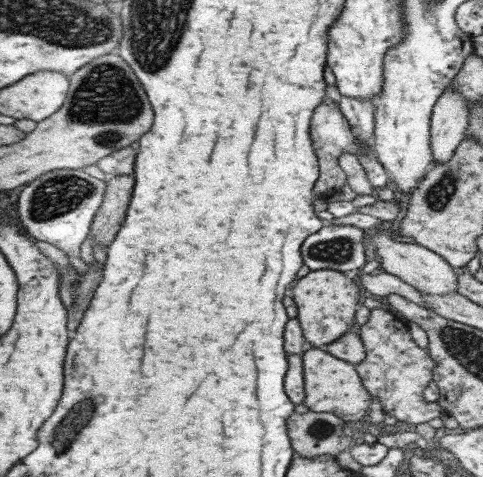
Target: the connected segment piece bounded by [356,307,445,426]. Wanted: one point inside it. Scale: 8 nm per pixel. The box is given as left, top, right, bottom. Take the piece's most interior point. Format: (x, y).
(396, 371)

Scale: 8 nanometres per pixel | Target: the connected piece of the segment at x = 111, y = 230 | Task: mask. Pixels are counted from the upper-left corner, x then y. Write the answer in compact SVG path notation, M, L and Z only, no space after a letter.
M132 174L108 178L105 204L90 234L94 238L93 245L110 246L116 241L129 215L136 187L137 177Z

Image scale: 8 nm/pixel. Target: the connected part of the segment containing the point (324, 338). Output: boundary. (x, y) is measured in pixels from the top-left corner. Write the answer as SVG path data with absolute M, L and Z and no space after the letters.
M334 270L311 271L294 284L294 298L299 306L299 319L304 338L314 348L325 348L352 330L360 302L360 288L342 272Z

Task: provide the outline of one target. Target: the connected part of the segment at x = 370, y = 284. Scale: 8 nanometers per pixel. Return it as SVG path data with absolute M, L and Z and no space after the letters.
M378 271L371 275L360 274L359 277L363 287L373 295L384 297L388 294L400 294L400 296L420 306L426 306L422 292L403 282L398 276Z

